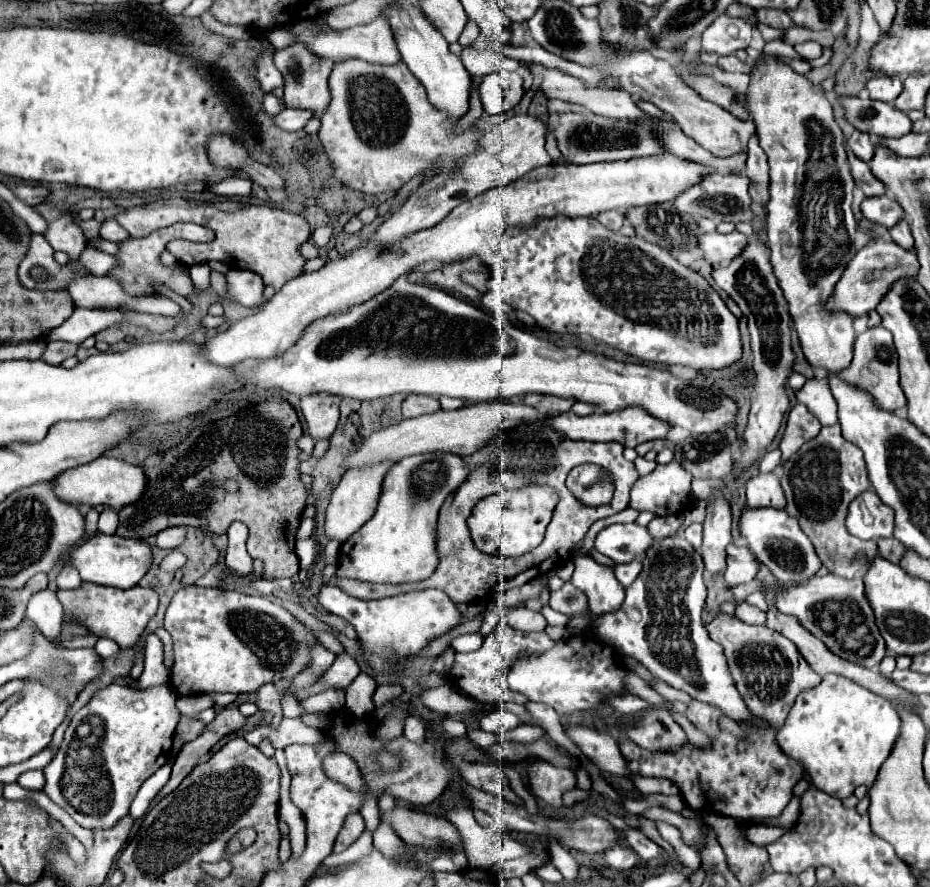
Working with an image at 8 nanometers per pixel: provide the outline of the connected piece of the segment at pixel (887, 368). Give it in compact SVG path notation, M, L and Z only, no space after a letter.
M881 325L867 329L865 333L861 333L855 339L853 365L849 369L841 371L839 379L847 381L849 385L855 385L855 387L863 389L865 393L869 393L873 397L875 405L879 405L881 409L897 411L907 403L905 395L899 387L899 367L897 367L897 351L895 351L895 345L893 345L893 337Z

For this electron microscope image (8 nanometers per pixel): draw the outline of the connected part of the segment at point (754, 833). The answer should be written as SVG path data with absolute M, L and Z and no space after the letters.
M751 825L751 827L745 827L745 835L749 837L749 841L759 845L759 847L767 847L769 841L775 841L783 833L785 833L785 829L779 827L779 825Z

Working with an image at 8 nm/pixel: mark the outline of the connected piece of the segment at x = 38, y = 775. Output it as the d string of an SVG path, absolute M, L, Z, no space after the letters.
M27 771L27 773L23 773L23 777L19 777L19 781L17 781L23 789L43 789L43 773L41 771Z

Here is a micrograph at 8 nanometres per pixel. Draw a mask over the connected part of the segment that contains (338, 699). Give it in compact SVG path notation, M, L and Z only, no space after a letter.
M325 689L323 693L301 701L301 707L305 713L339 711L343 709L343 705L345 705L345 691L337 691L337 689Z

